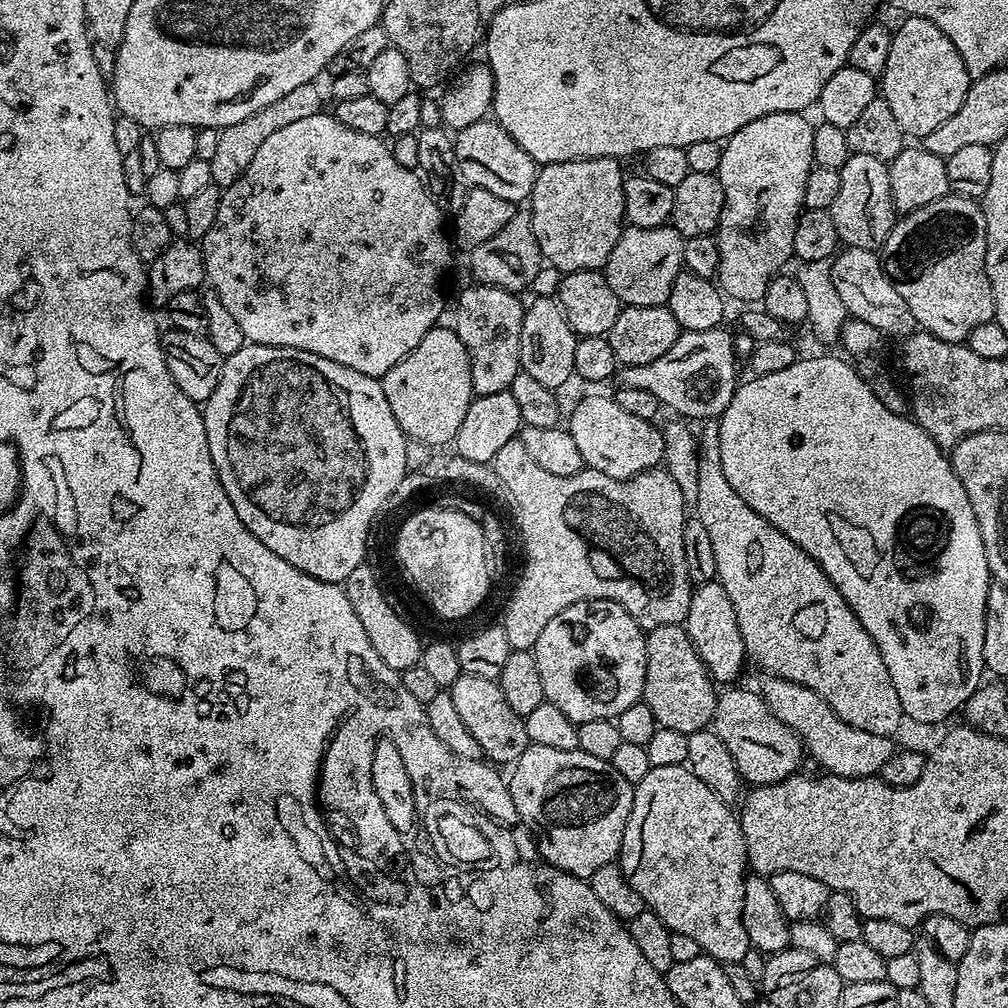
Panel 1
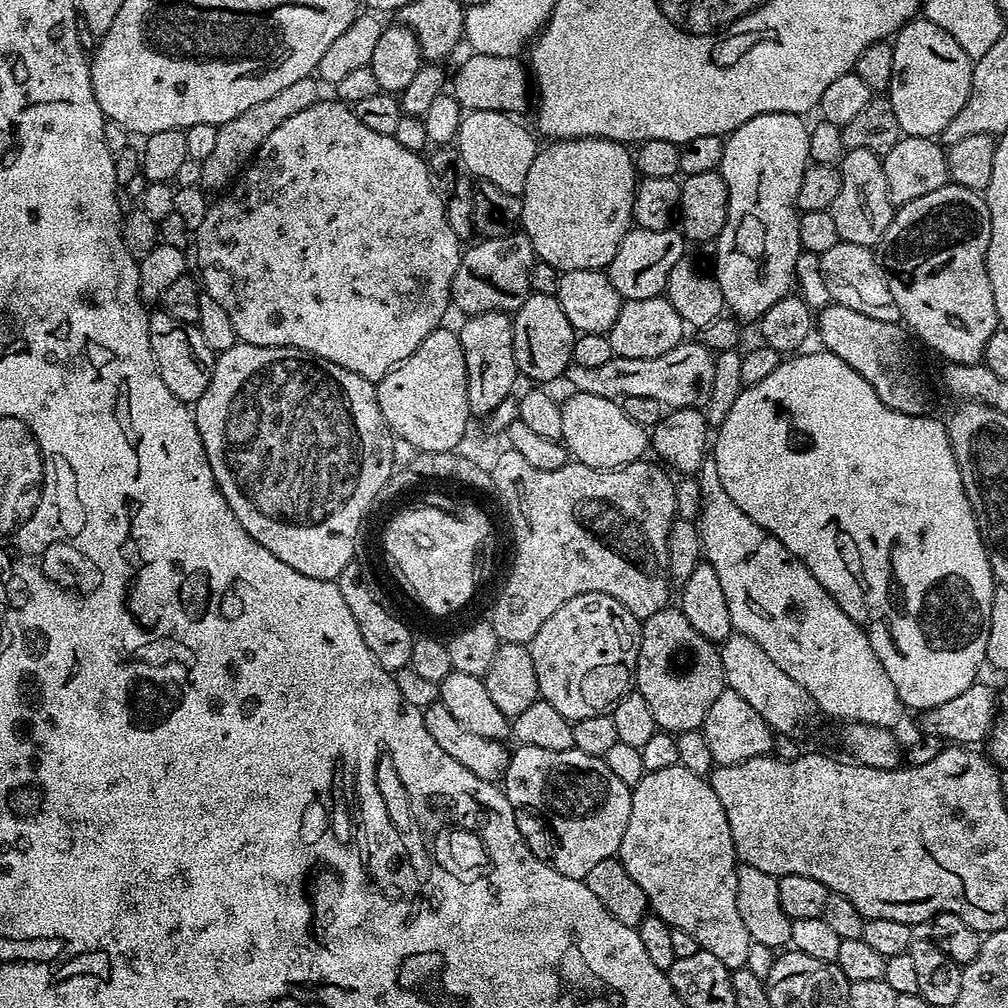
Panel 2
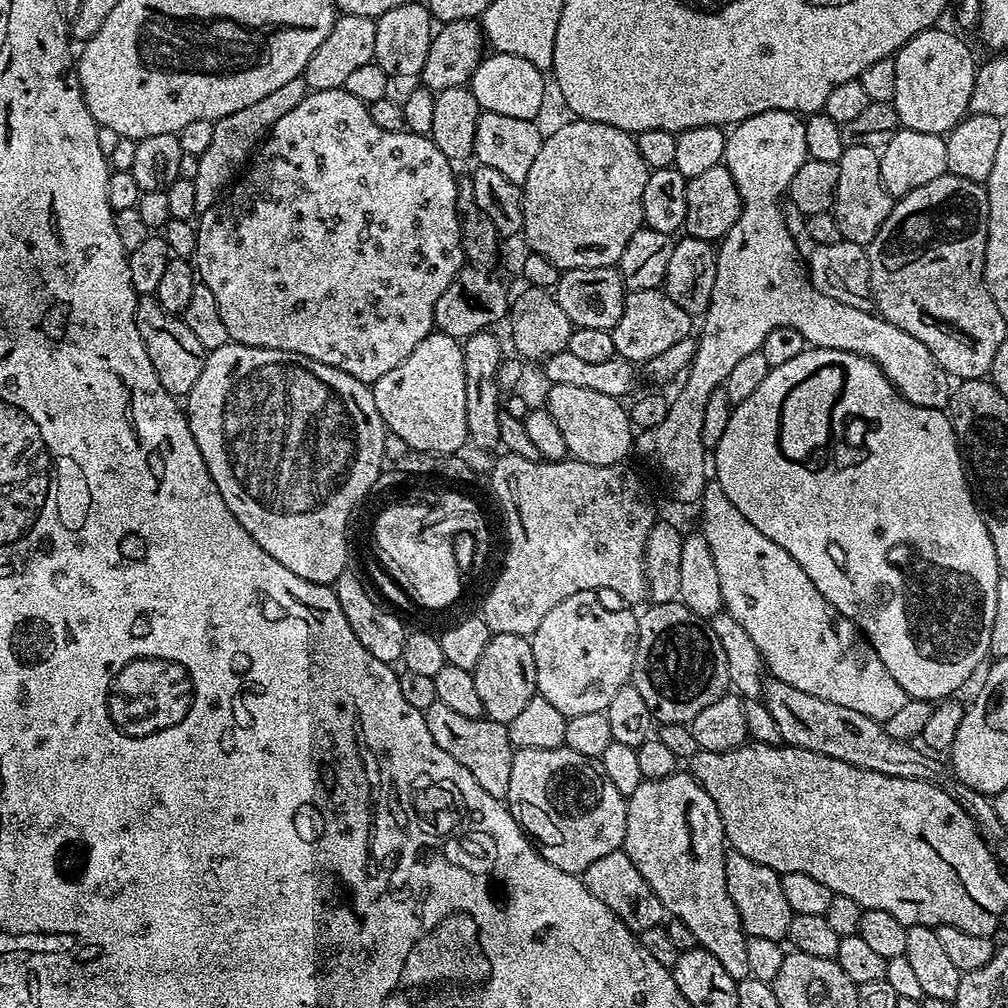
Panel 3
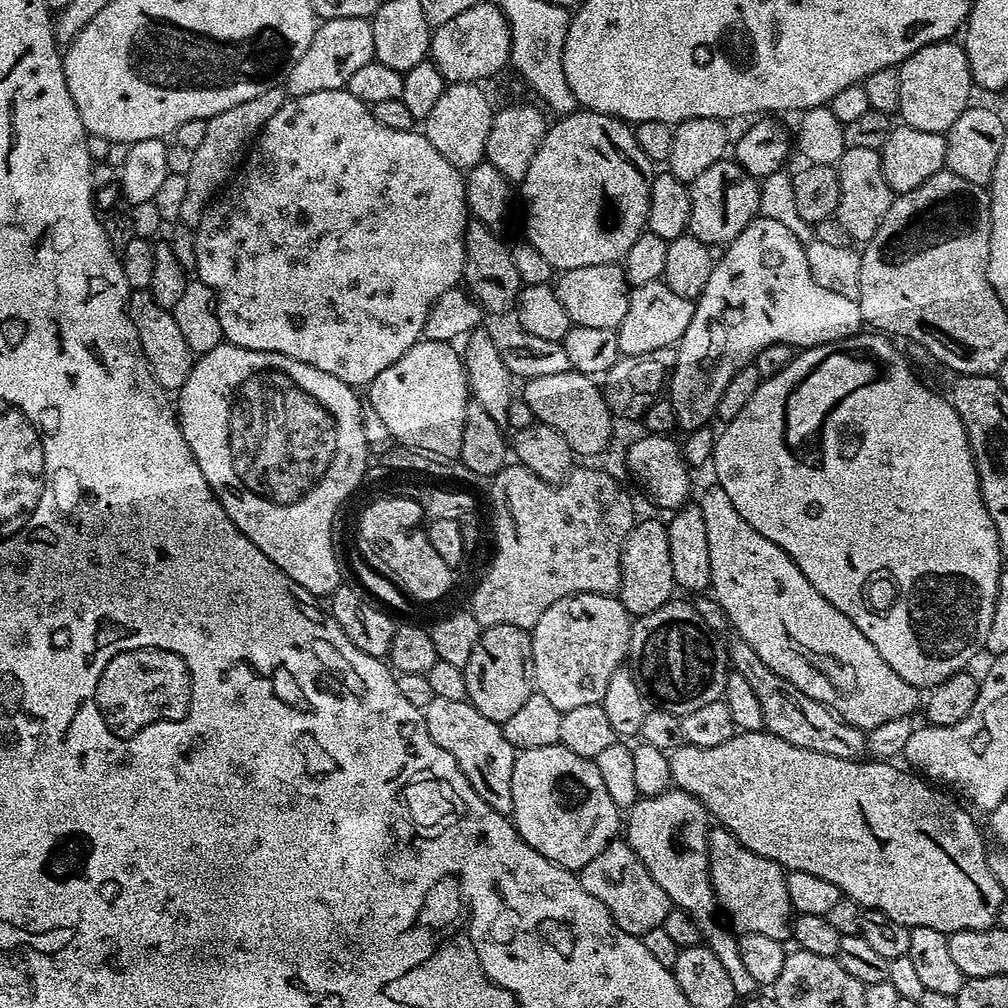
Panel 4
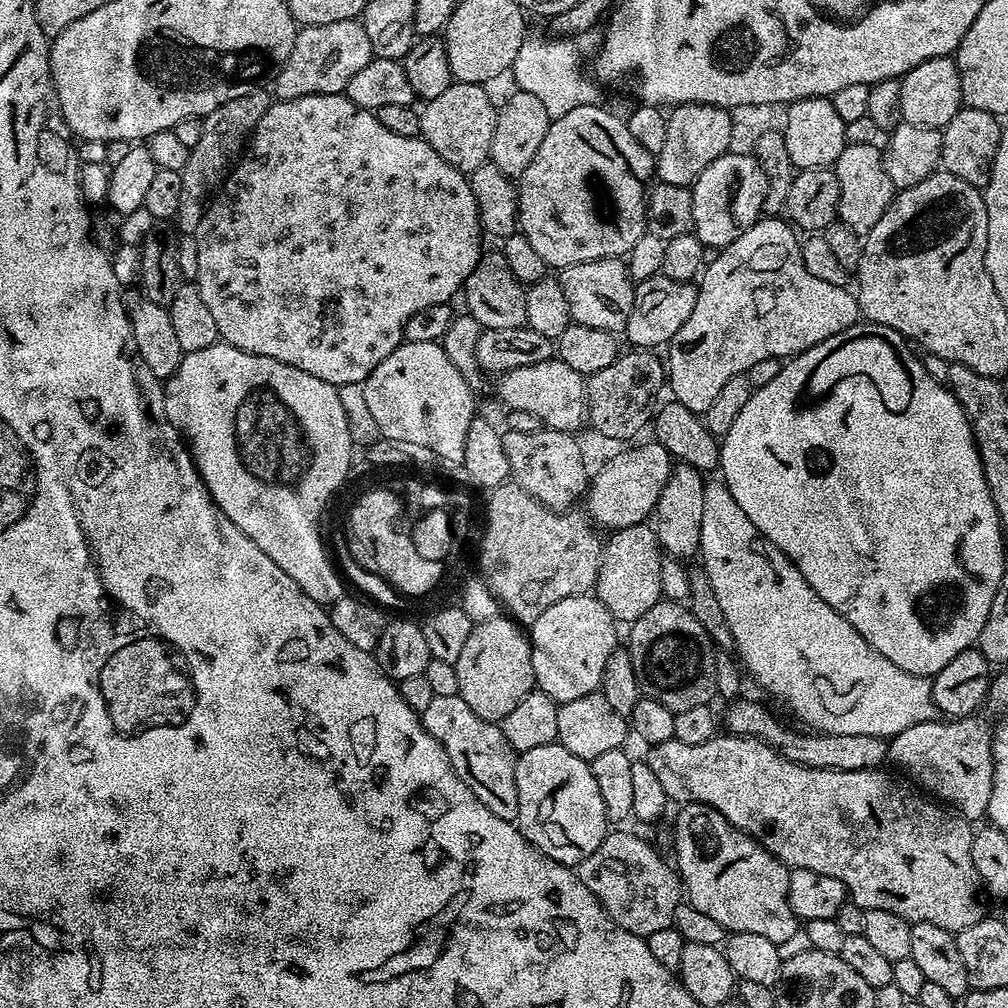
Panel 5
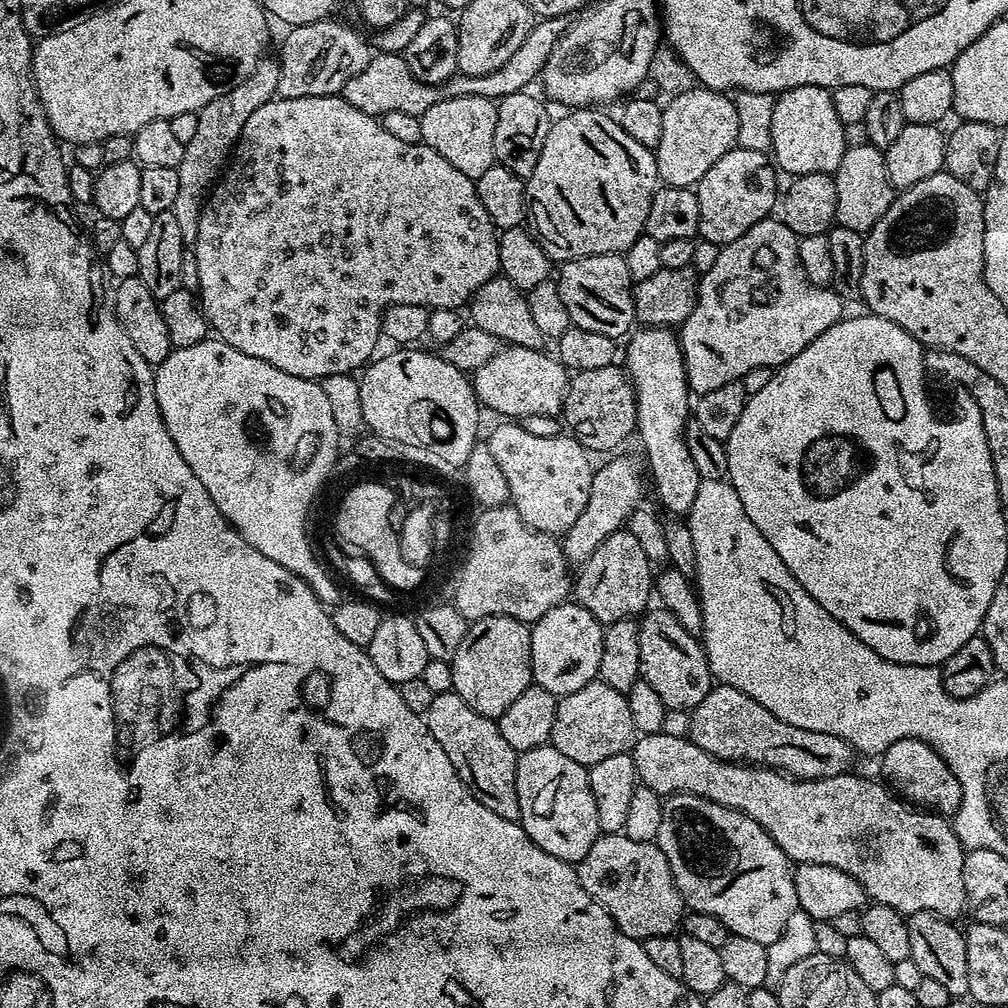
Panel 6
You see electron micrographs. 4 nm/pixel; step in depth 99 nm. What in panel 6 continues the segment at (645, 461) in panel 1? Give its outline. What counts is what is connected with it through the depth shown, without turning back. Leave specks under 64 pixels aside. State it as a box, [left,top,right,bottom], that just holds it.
[471,347,570,418]

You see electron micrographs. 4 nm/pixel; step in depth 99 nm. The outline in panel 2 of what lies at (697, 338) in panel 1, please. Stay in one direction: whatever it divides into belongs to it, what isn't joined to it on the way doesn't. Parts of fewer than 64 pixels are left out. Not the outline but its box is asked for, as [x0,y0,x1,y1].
[566,342,716,410]

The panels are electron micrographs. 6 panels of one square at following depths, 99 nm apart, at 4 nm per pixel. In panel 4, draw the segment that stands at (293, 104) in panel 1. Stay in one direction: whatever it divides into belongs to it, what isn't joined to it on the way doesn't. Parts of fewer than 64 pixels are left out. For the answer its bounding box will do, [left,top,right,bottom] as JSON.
[179,86,285,229]

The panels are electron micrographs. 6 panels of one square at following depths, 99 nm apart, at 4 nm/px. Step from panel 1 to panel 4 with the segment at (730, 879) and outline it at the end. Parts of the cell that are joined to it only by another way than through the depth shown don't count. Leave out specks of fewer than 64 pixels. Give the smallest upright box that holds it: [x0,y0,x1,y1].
[626,790,758,998]

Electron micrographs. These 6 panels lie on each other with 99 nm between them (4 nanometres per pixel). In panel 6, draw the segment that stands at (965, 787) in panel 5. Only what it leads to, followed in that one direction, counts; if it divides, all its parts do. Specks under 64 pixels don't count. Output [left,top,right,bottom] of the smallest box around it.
[881,739,961,816]

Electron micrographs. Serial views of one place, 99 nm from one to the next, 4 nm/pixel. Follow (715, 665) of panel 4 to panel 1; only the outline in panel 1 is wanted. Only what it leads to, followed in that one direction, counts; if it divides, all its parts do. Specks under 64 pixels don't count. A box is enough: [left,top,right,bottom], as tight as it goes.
[642,624,718,732]

